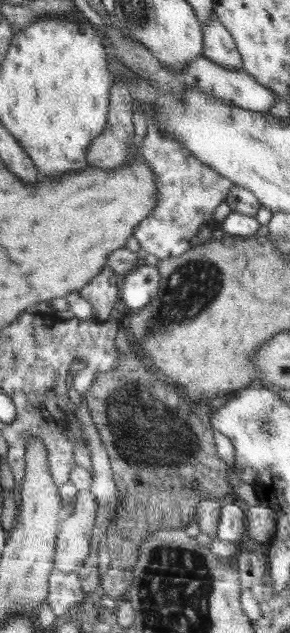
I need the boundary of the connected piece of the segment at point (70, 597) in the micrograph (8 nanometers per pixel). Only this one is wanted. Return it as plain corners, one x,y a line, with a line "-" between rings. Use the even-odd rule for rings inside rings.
54,567
49,579
48,604
56,617
71,613
74,607
84,599
85,593
82,590
81,578
77,576
76,571
66,573

